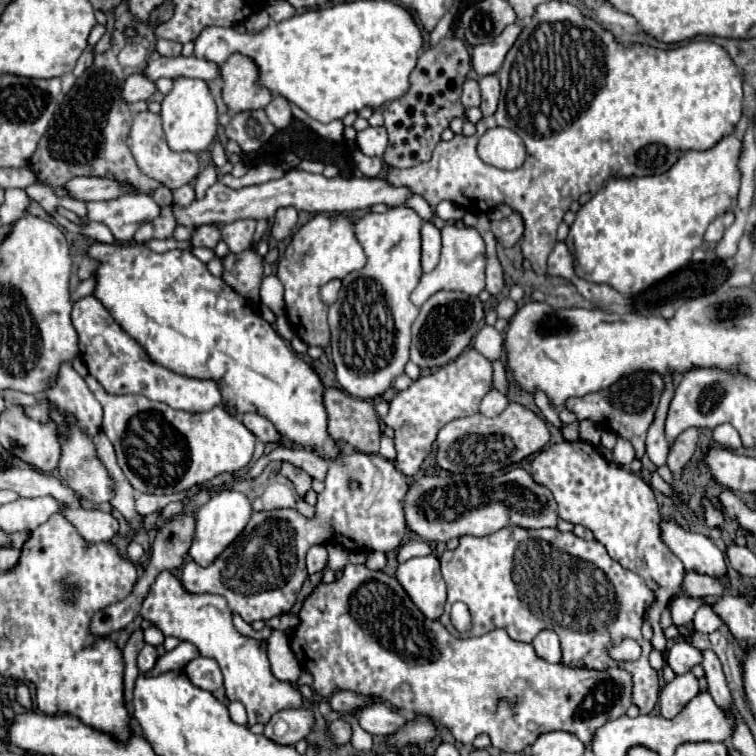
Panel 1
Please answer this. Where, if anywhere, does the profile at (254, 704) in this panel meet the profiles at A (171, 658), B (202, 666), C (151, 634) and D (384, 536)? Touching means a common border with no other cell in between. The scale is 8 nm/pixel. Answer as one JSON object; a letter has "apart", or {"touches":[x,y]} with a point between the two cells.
{"A":{"touches":[191,643]},"B":{"touches":[220,670]},"C":{"touches":[159,629]},"D":{"touches":[205,593]}}

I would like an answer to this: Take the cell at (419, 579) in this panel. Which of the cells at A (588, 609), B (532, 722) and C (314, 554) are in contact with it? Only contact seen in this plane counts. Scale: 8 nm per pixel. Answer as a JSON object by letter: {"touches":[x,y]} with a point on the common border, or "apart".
{"A":{"touches":[445,585]},"B":{"touches":[411,599]},"C":"apart"}

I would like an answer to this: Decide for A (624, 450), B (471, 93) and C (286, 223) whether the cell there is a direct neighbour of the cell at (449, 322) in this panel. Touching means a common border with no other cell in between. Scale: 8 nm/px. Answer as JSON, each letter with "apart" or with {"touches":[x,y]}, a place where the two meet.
{"A":"apart","B":"apart","C":"apart"}

